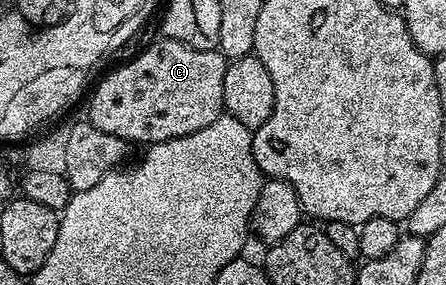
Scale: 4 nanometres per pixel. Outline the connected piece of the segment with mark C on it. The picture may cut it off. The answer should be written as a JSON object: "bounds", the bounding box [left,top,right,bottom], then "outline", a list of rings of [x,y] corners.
{"bounds":[89,37,228,145],"outline":[[[159,37],[156,43],[149,44],[136,59],[121,64],[116,71],[109,72],[99,84],[94,84],[90,92],[89,121],[94,127],[101,129],[101,133],[121,137],[131,145],[164,143],[170,139],[185,137],[189,133],[197,133],[197,129],[213,125],[213,121],[217,121],[224,114],[223,94],[228,62],[227,56],[218,49],[193,49],[181,41]]]}

